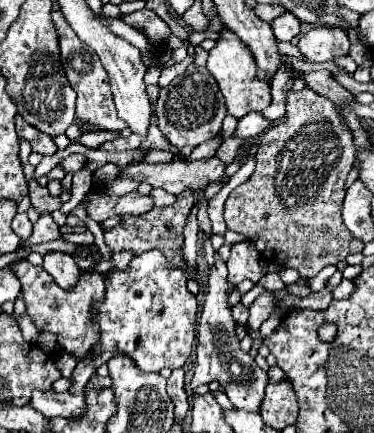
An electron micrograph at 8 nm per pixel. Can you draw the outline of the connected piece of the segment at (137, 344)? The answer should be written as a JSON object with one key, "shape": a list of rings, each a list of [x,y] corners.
{"shape":[[[153,249],[135,255],[125,271],[107,271],[105,287],[105,297],[93,305],[93,321],[99,325],[97,361],[89,357],[89,361],[77,363],[71,377],[71,393],[83,393],[91,375],[117,353],[129,355],[145,373],[157,373],[163,367],[183,367],[191,355],[197,317],[197,301],[187,291],[187,273]]]}

